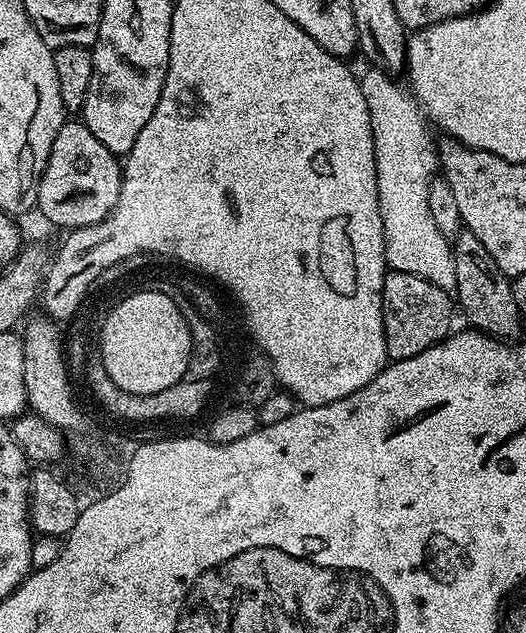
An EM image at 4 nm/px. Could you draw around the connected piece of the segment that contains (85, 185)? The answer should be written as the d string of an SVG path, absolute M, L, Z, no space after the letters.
M67 122L55 134L47 166L41 172L41 179L35 189L36 211L41 211L53 224L64 230L86 228L98 224L109 217L109 212L117 205L121 193L122 165L95 134L83 122Z

